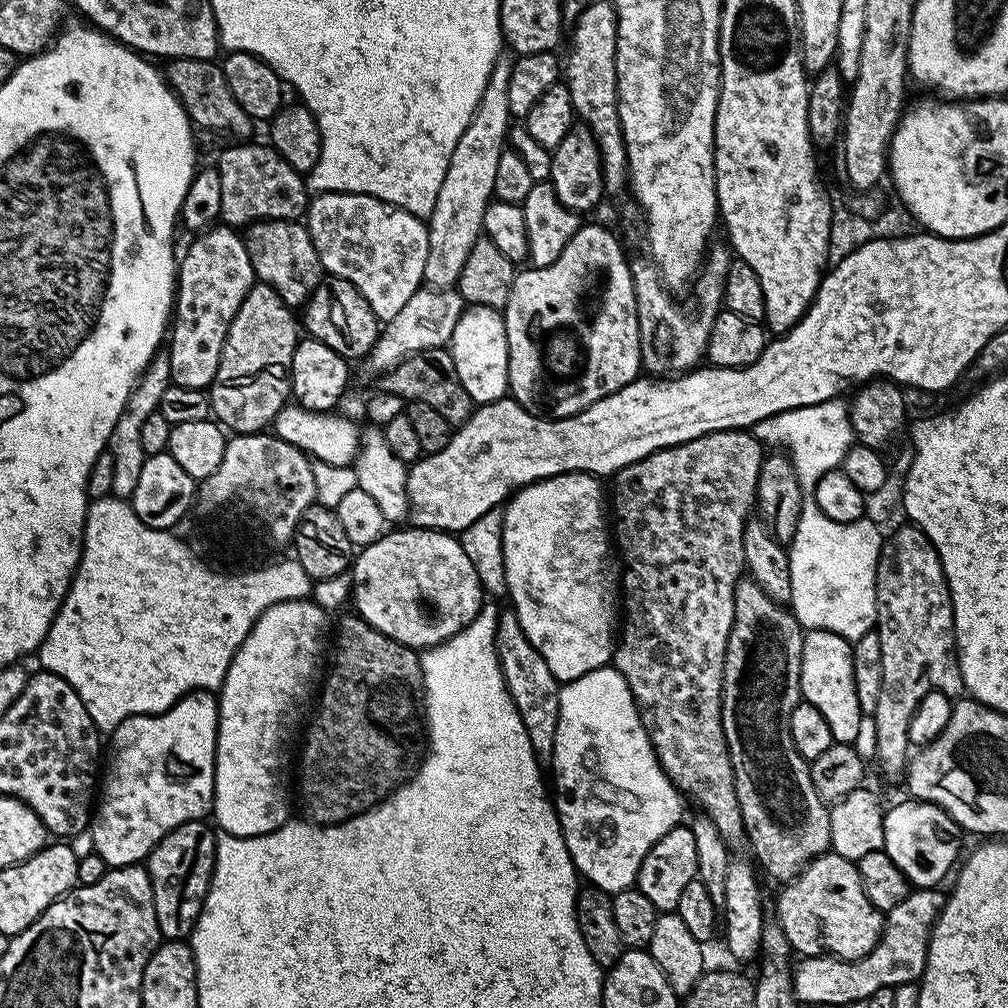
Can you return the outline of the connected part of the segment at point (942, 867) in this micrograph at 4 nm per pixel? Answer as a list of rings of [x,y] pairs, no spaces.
[[[904,798],[901,804],[885,811],[882,851],[888,855],[890,862],[894,862],[894,866],[898,866],[898,870],[902,870],[913,889],[936,888],[939,880],[948,871],[951,873],[961,859],[960,836],[961,828],[954,822],[954,818],[950,818],[950,814],[946,814],[946,810],[925,800]]]

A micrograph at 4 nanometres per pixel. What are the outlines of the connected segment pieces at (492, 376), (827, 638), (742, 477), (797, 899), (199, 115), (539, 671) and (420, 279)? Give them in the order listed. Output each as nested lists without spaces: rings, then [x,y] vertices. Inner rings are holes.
[[[477,304],[465,307],[458,318],[458,326],[454,326],[450,351],[454,370],[458,370],[458,378],[462,386],[466,386],[466,394],[470,394],[473,405],[489,404],[509,395],[508,343],[501,309]]]
[[[813,628],[805,631],[802,646],[802,670],[800,671],[800,695],[803,703],[816,707],[826,718],[830,734],[837,744],[855,745],[860,736],[862,713],[858,706],[858,694],[854,690],[854,666],[852,644],[838,634]]]
[[[731,428],[721,432],[711,432],[702,438],[694,438],[685,444],[673,448],[663,448],[630,466],[621,472],[615,473],[610,484],[610,508],[616,511],[614,516],[614,544],[620,547],[620,556],[624,559],[624,572],[622,568],[622,631],[618,636],[618,643],[614,648],[614,666],[626,678],[636,706],[640,709],[640,720],[648,732],[652,748],[656,752],[662,770],[672,780],[675,786],[689,801],[697,804],[699,811],[718,826],[718,834],[730,846],[743,845],[744,823],[742,810],[738,806],[736,797],[736,783],[734,770],[730,762],[730,754],[726,746],[726,738],[722,730],[722,674],[724,673],[724,659],[726,658],[726,642],[730,638],[730,630],[734,622],[734,594],[736,585],[740,583],[746,572],[744,563],[744,550],[742,536],[744,527],[748,525],[750,517],[758,504],[756,487],[760,477],[760,467],[766,455],[766,448],[757,440],[751,431]]]
[[[829,850],[823,856],[815,856],[793,880],[787,881],[781,888],[784,889],[776,900],[774,916],[779,920],[793,953],[801,957],[827,954],[842,960],[860,960],[870,954],[870,950],[874,950],[880,941],[884,932],[885,913],[879,912],[870,898],[866,898],[866,890],[862,890],[862,878],[855,863],[842,858],[837,852]]]
[[[182,58],[173,60],[167,65],[166,79],[172,87],[172,93],[180,99],[186,110],[188,119],[197,129],[205,128],[208,132],[229,132],[237,141],[244,142],[254,128],[254,121],[238,106],[238,98],[230,94],[230,86],[226,86],[226,74],[216,60],[195,60]]]
[[[501,611],[496,622],[496,655],[500,658],[500,669],[504,675],[504,684],[516,707],[516,713],[526,726],[530,746],[536,751],[536,759],[541,762],[551,761],[554,750],[554,734],[558,730],[558,706],[560,705],[561,681],[550,674],[546,658],[530,646],[530,638],[522,630],[515,611]]]
[[[321,192],[308,201],[306,227],[318,250],[318,258],[328,276],[337,276],[350,282],[370,302],[377,320],[387,322],[402,306],[410,302],[413,294],[424,284],[426,250],[428,249],[428,226],[421,217],[402,210],[397,204],[382,202],[366,194],[353,192]]]

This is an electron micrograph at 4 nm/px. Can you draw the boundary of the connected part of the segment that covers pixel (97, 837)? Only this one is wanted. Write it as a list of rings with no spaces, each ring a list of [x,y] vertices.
[[[211,691],[190,692],[182,697],[172,708],[159,712],[157,716],[131,716],[121,722],[110,734],[112,740],[112,753],[107,753],[106,763],[102,768],[102,779],[98,784],[98,803],[94,808],[94,815],[90,820],[90,833],[92,832],[91,847],[112,868],[126,868],[139,865],[147,861],[152,853],[152,847],[170,830],[182,826],[191,820],[204,820],[212,812],[212,797],[216,795],[216,729],[220,727],[220,709],[218,700]]]

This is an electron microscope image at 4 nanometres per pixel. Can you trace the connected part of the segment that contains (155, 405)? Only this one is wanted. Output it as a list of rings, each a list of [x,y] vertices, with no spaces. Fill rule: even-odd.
[[[157,351],[156,357],[146,366],[140,375],[140,381],[132,387],[130,398],[126,398],[126,406],[122,414],[118,414],[118,422],[114,422],[114,430],[108,439],[107,451],[114,458],[114,486],[112,495],[130,498],[134,494],[134,486],[138,486],[138,477],[142,475],[142,466],[146,459],[142,450],[142,426],[150,414],[159,412],[162,394],[172,384],[172,371],[167,351]]]

